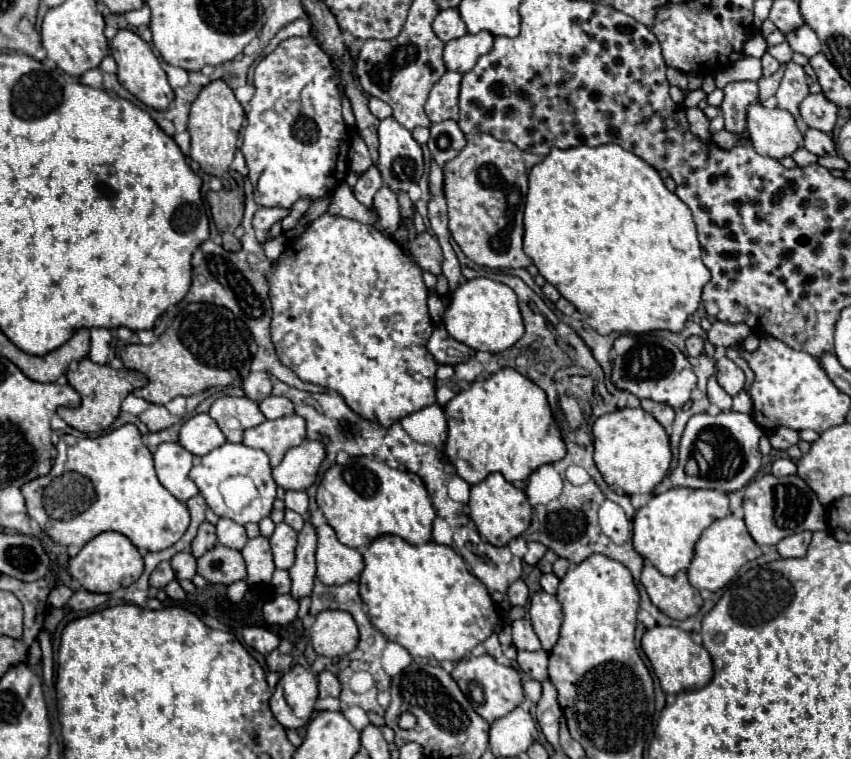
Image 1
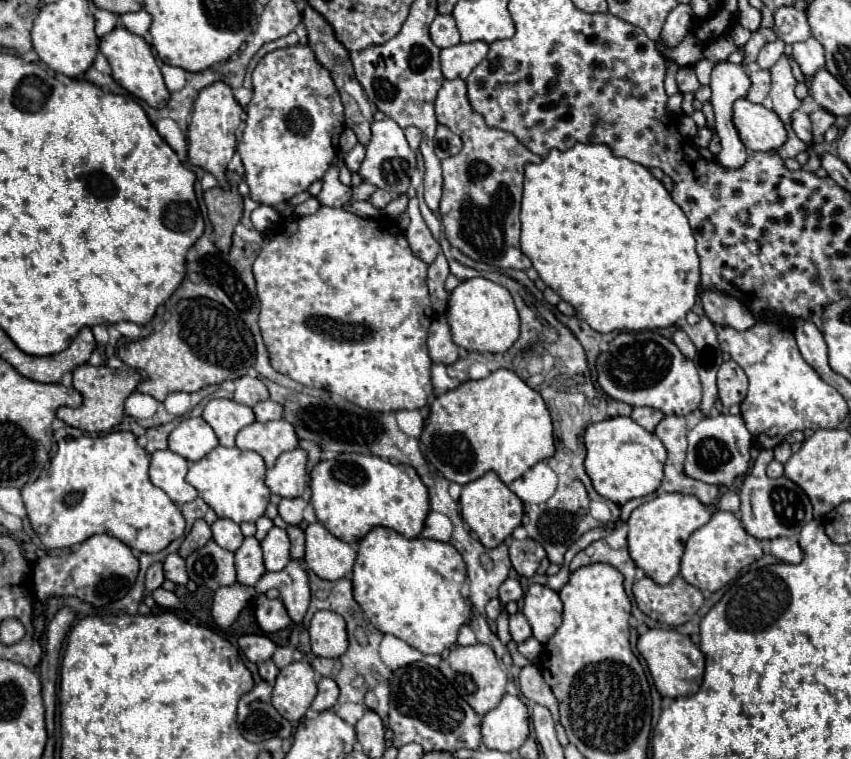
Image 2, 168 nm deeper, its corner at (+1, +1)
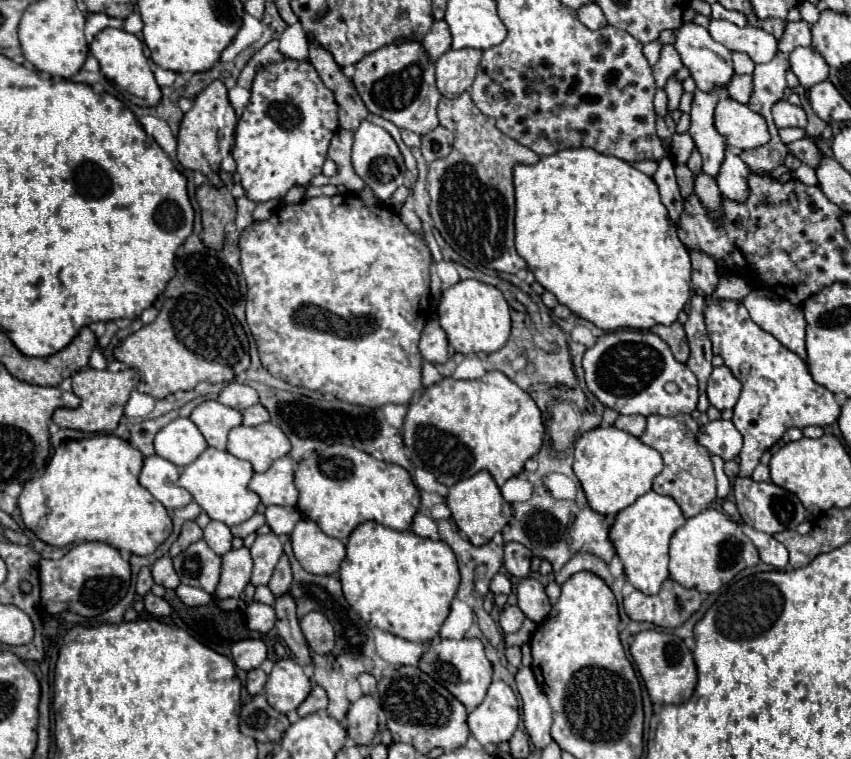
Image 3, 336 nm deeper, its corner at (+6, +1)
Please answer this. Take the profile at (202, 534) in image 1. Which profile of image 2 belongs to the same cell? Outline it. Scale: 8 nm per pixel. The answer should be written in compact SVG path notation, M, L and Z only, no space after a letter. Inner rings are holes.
M203 519L195 521L191 533L185 537L185 541L183 541L181 547L179 547L179 555L181 555L181 557L189 557L195 549L203 547L209 539L211 539L211 527L209 527Z

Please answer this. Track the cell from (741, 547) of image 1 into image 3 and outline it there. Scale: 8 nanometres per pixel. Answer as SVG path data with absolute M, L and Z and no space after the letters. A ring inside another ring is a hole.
M712 507L688 519L670 539L670 579L702 593L718 591L722 585L730 583L734 575L758 561L758 549L742 533L742 527L728 519L726 513Z

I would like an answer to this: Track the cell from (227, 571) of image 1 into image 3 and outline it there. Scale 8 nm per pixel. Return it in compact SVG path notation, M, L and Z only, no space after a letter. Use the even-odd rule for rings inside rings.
M196 541L180 555L172 559L174 569L184 585L198 587L206 593L214 593L220 579L222 559L206 545L206 541Z

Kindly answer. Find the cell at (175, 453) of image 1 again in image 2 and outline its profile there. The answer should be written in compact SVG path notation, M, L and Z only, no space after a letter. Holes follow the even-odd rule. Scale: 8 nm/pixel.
M163 449L155 451L151 455L151 467L149 467L149 479L153 485L163 489L169 499L177 505L189 503L197 497L197 489L185 481L187 475L187 459Z

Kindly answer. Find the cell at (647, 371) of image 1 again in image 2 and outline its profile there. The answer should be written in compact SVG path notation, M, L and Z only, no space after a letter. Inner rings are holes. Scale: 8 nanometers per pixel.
M655 331L619 333L609 343L609 351L599 355L597 371L603 391L611 399L625 401L633 407L647 405L661 409L665 415L683 417L695 411L701 401L701 383L693 361L683 357L671 339L665 339Z

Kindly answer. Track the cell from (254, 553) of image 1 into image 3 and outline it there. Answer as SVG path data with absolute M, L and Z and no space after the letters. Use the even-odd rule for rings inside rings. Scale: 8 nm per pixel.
M246 547L242 549L232 549L222 557L222 567L220 567L220 583L216 587L216 597L218 599L228 599L228 597L240 597L244 587L250 583L250 573L252 573L252 557Z

